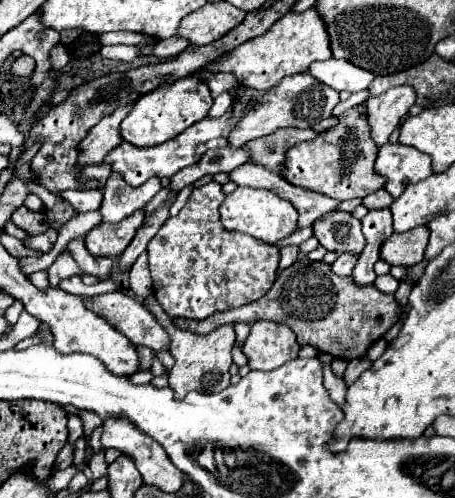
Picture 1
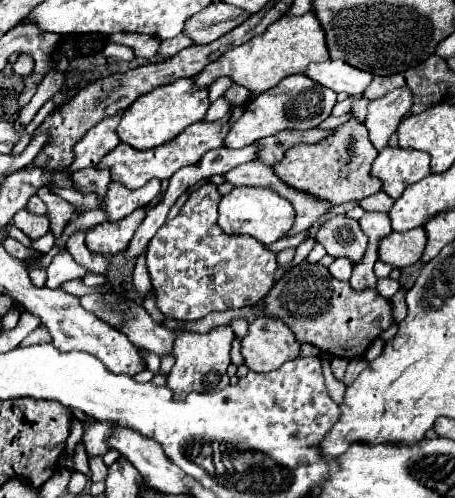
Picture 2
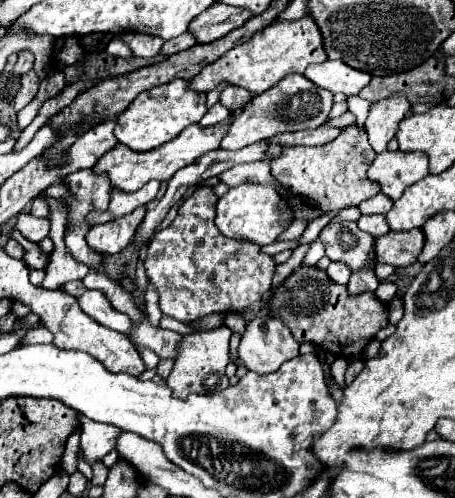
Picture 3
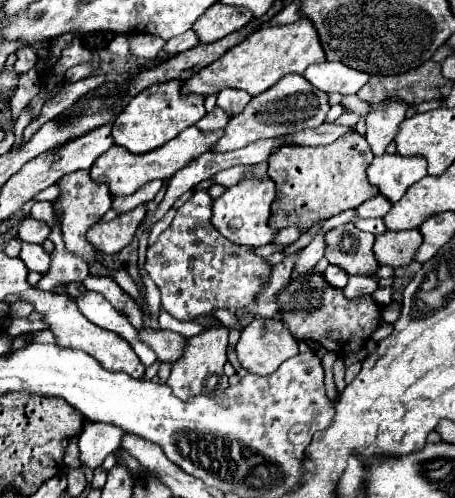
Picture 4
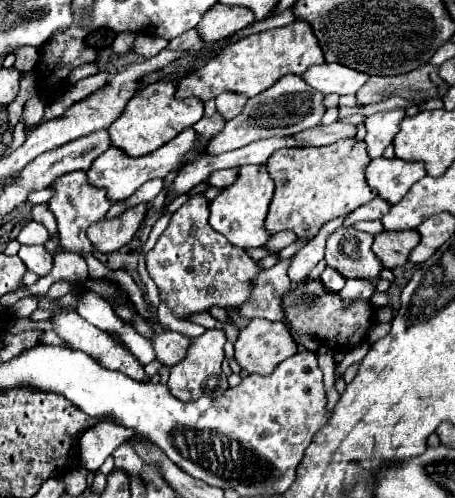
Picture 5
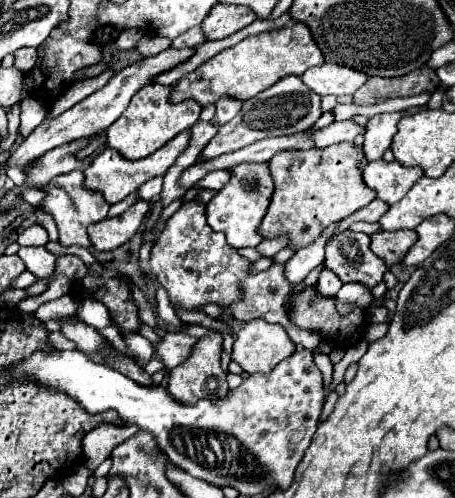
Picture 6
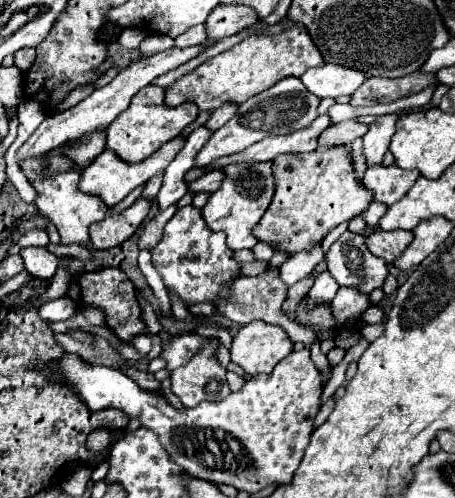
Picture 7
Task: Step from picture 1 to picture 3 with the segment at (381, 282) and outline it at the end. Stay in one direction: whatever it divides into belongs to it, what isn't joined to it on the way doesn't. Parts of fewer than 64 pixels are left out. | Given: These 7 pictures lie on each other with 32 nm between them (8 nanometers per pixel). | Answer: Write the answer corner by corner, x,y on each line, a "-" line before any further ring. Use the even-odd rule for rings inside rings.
380,282
374,294
376,294
382,302
390,302
392,296
396,294
396,284
394,284
394,282

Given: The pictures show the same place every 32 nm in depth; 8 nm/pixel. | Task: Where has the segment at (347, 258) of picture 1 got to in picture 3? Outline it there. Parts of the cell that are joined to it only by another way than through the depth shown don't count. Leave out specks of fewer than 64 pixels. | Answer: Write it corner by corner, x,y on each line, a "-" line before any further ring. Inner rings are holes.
332,262
326,272
328,272
328,276
330,276
332,280
336,280
336,282
340,282
340,284
346,284
348,278
350,278
350,268
348,268
348,264
344,264
344,262

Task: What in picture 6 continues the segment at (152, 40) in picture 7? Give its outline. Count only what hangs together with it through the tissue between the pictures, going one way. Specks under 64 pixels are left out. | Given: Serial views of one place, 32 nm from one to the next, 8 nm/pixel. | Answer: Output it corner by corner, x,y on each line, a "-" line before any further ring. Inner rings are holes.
144,34
140,40
138,40
138,44
136,44
136,50
144,56
144,58
148,58
148,56
154,56
154,54
158,54
160,50
166,50
170,46
170,40
168,38
162,38
162,36
154,36
154,34

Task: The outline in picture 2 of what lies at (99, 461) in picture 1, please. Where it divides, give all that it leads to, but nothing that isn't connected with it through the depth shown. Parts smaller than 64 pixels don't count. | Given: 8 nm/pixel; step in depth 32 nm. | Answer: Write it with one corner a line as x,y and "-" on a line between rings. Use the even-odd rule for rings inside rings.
92,456
90,458
90,472
92,472
92,482
98,482
98,480
106,478
108,468
106,468
102,456

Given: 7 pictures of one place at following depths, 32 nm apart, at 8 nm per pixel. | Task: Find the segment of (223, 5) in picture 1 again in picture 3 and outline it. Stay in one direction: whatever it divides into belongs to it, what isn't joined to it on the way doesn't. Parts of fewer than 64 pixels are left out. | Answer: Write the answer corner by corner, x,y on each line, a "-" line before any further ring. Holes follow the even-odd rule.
214,2
188,24
188,32
192,32
192,36
200,44
214,42
224,34
228,34
230,30
242,26
250,16
252,14
244,8
228,6
224,2

